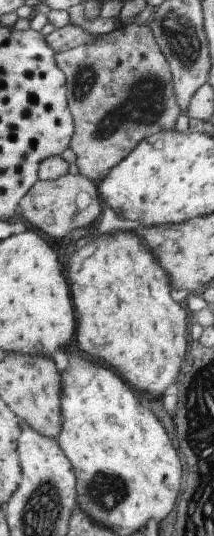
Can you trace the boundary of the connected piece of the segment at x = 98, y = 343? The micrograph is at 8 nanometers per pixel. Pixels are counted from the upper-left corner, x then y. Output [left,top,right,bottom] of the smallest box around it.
[70,230,188,397]

